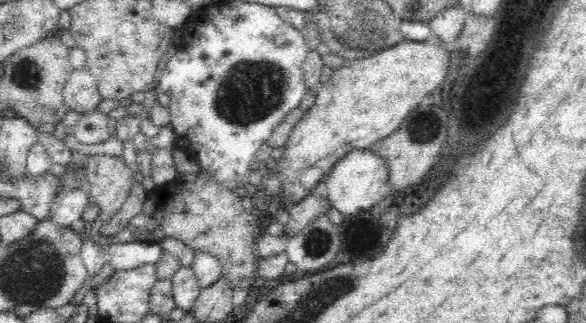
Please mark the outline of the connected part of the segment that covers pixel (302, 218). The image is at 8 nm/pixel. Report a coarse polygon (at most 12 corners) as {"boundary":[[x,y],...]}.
{"boundary":[[311,194],[288,209],[285,237],[325,215],[327,197]]}

